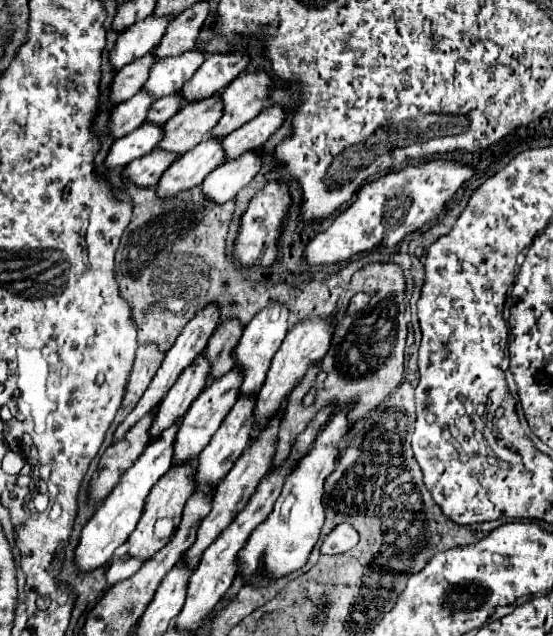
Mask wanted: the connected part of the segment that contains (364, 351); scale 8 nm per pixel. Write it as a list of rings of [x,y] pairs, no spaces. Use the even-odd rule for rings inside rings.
[[[372,262],[352,276],[350,288],[342,296],[338,310],[336,310],[336,332],[334,332],[328,354],[320,362],[314,362],[310,366],[302,382],[288,396],[284,418],[280,422],[278,448],[276,448],[272,466],[280,466],[288,458],[294,438],[300,434],[300,430],[308,426],[316,410],[326,406],[326,402],[334,402],[334,398],[338,398],[338,408],[342,408],[350,400],[356,398],[358,402],[354,410],[350,412],[350,424],[354,424],[358,422],[358,418],[362,418],[362,414],[368,414],[370,410],[374,410],[378,402],[384,402],[390,396],[390,392],[402,382],[404,344],[408,336],[408,324],[404,320],[404,314],[406,314],[404,300],[406,300],[406,276],[400,264],[396,262]],[[356,292],[372,294],[372,300],[364,310],[348,316],[346,308],[348,308],[350,298]],[[320,370],[324,370],[328,376],[322,384],[316,384],[316,376]],[[312,388],[316,388],[314,402],[310,406],[302,406],[304,396]]]

